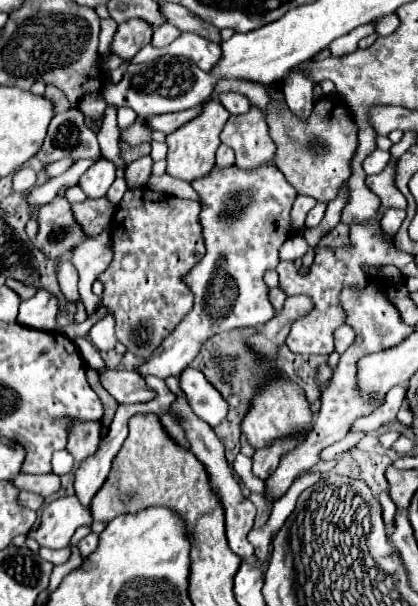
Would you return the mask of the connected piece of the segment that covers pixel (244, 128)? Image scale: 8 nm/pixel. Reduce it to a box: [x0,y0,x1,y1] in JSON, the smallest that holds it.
[220,106,276,168]

